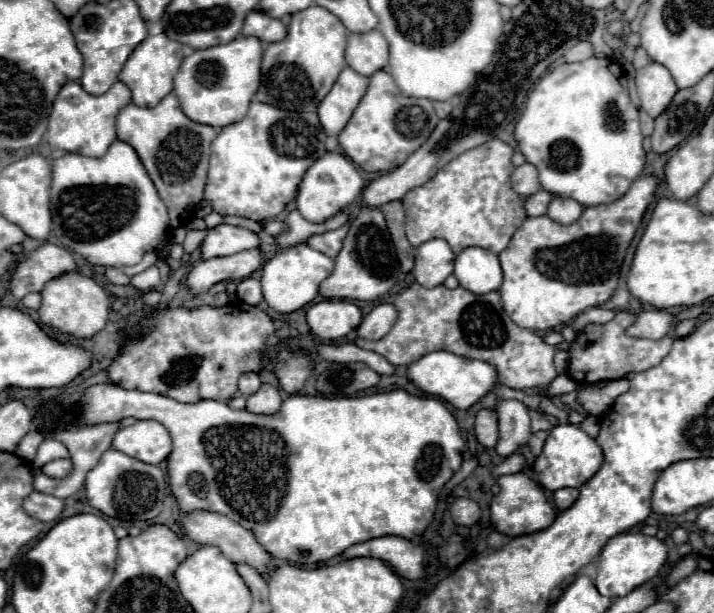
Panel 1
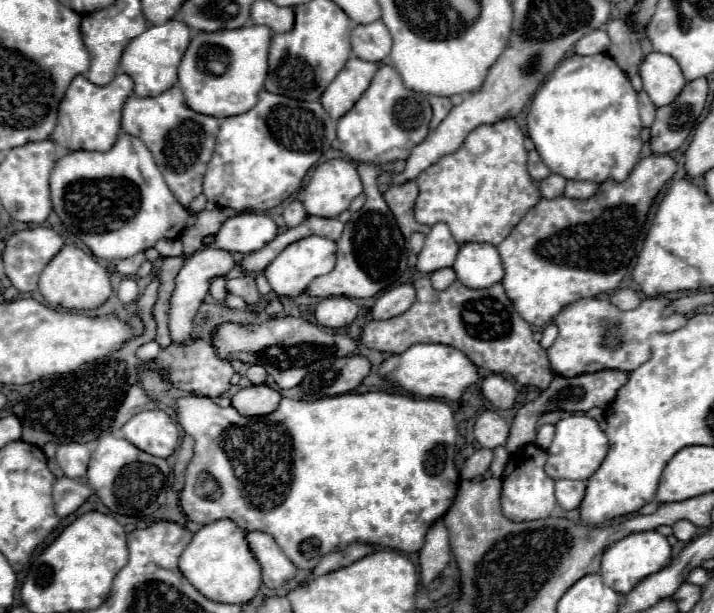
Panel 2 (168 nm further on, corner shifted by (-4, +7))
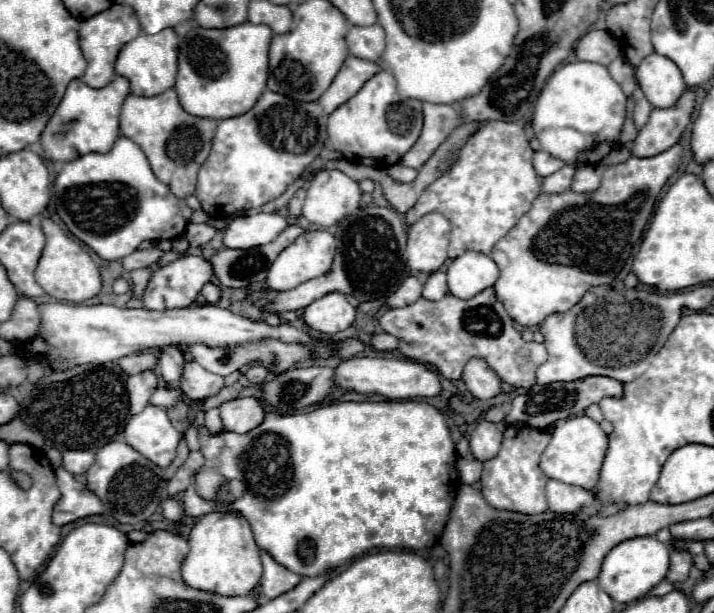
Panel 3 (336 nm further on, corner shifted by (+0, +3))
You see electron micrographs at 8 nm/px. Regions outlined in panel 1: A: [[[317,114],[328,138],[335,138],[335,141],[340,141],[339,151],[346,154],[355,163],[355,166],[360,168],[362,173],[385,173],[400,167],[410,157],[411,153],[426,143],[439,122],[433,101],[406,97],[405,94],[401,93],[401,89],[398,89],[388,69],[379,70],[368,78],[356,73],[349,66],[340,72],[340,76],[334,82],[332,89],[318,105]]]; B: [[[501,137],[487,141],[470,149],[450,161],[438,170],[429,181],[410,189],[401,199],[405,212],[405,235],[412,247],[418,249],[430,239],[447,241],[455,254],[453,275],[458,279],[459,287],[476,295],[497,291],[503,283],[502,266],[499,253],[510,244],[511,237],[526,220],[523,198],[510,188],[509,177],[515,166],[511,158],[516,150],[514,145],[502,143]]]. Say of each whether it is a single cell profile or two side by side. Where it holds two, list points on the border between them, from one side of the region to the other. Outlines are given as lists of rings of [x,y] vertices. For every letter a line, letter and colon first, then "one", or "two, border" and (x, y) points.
A: two, border (369, 78), (365, 92), (357, 102), (346, 124), (335, 137)
B: two, border (498, 254), (482, 246), (472, 245), (466, 246), (455, 255)

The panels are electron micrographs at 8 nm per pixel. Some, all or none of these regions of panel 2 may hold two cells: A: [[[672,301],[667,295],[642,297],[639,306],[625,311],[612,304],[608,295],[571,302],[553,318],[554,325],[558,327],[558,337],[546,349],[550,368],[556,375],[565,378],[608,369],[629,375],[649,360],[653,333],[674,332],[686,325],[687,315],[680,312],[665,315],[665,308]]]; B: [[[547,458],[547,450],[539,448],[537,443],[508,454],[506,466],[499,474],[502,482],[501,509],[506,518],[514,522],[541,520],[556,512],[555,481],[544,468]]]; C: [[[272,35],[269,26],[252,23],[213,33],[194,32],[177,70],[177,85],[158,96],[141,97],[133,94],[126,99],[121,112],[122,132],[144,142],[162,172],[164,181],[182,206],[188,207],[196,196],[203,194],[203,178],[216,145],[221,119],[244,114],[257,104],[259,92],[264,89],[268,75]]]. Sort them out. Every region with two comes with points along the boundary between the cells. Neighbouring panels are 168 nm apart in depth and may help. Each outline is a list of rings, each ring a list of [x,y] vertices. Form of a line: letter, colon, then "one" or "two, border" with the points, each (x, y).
A: one
B: one
C: two, border (177, 85), (181, 89), (185, 102), (192, 109), (199, 113), (214, 115), (220, 119)

